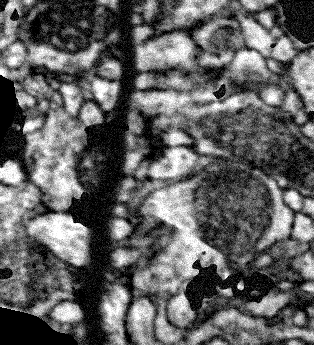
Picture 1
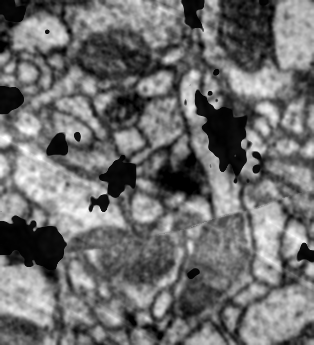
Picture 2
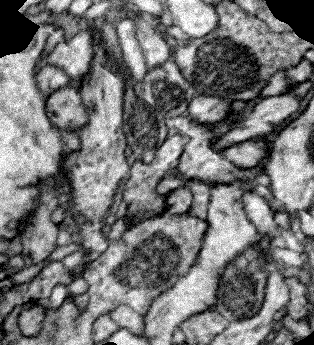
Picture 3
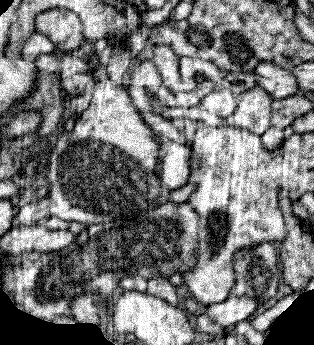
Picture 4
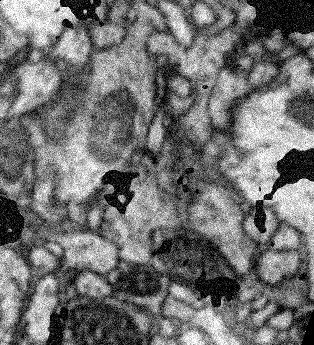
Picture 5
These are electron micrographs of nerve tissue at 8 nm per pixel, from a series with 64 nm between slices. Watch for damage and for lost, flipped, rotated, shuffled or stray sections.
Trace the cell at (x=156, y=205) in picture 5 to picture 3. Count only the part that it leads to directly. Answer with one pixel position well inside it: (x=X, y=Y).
(x=140, y=187)

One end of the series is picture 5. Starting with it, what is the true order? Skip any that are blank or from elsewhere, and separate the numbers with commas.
5, 3, 2, 1, 4

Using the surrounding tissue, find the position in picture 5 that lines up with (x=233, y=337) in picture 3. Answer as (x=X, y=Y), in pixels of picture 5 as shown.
(x=2, y=100)

